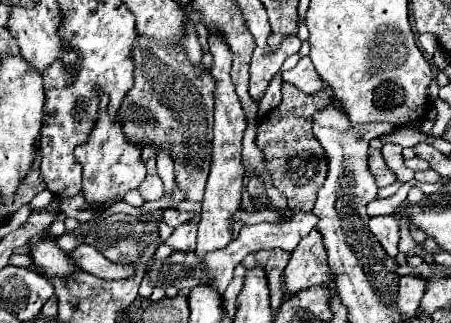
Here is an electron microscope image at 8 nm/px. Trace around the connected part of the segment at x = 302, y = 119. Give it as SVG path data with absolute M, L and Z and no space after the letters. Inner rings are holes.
M282 83L282 103L272 109L258 125L256 145L266 155L266 171L270 173L272 185L286 197L290 211L312 211L316 193L326 179L328 159L320 141L312 133L312 115L334 101L330 87L308 95L294 85Z

